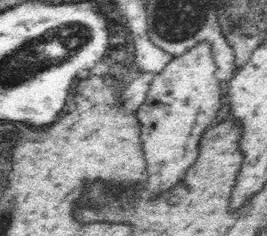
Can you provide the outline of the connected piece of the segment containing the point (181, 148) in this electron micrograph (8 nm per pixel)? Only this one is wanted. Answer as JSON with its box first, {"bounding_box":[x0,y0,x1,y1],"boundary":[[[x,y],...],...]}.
{"bounding_box":[138,41,225,195],"boundary":[[[204,41],[188,49],[184,55],[174,57],[162,73],[154,75],[147,96],[138,109],[148,171],[146,189],[152,191],[152,195],[160,195],[182,181],[186,169],[194,165],[198,157],[200,138],[216,122],[225,88],[214,76],[216,69],[211,47]]]}

